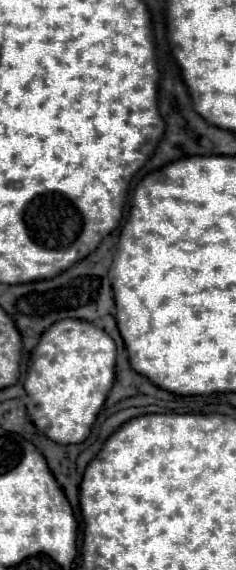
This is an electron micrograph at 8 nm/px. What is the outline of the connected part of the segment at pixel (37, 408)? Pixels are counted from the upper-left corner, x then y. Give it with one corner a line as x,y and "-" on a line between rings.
74,318
52,324
34,348
32,366
24,382
24,390
30,396
28,416
34,426
58,444
84,442
114,384
114,362
116,344
102,328

